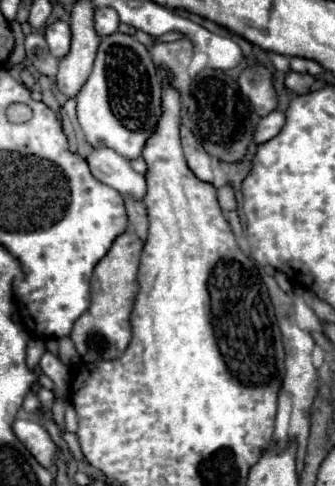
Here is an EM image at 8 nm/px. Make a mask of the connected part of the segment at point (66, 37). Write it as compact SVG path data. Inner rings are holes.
M55 21L53 25L45 27L45 39L53 57L63 59L71 47L71 29L65 21Z

